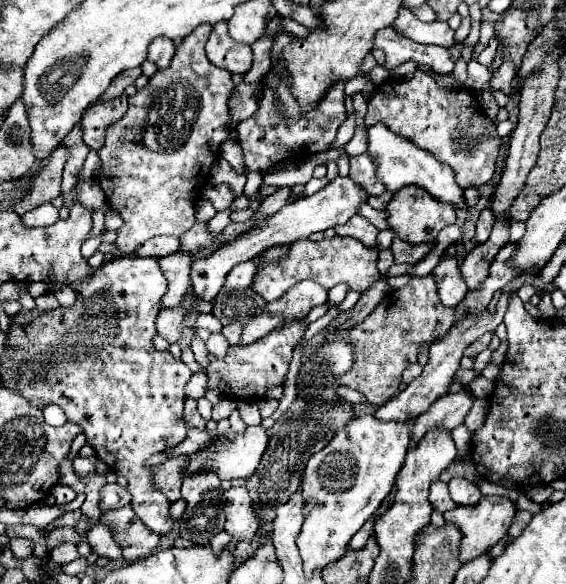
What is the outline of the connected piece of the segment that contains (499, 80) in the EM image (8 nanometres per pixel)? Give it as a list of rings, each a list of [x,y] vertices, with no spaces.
[[[507,55],[507,57],[505,57],[505,63],[497,69],[497,73],[495,73],[495,77],[489,81],[489,85],[491,85],[493,89],[503,91],[505,95],[511,95],[511,81],[513,81],[513,77],[515,77],[513,59],[511,59],[511,55]]]

